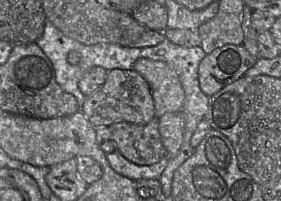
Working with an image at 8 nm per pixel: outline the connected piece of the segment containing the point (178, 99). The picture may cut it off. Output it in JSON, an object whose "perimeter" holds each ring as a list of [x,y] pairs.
{"perimeter":[[[139,59],[134,70],[150,87],[157,119],[166,113],[183,110],[185,93],[172,67],[163,62]]]}

